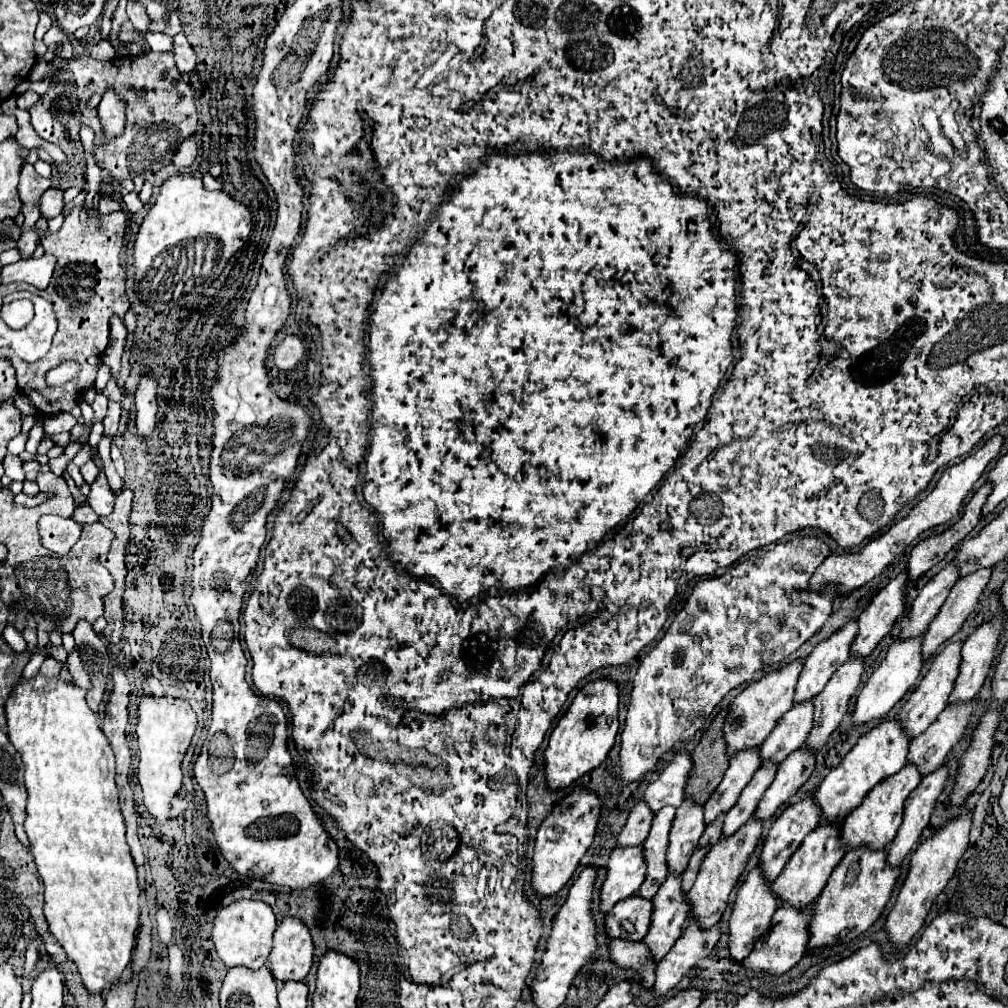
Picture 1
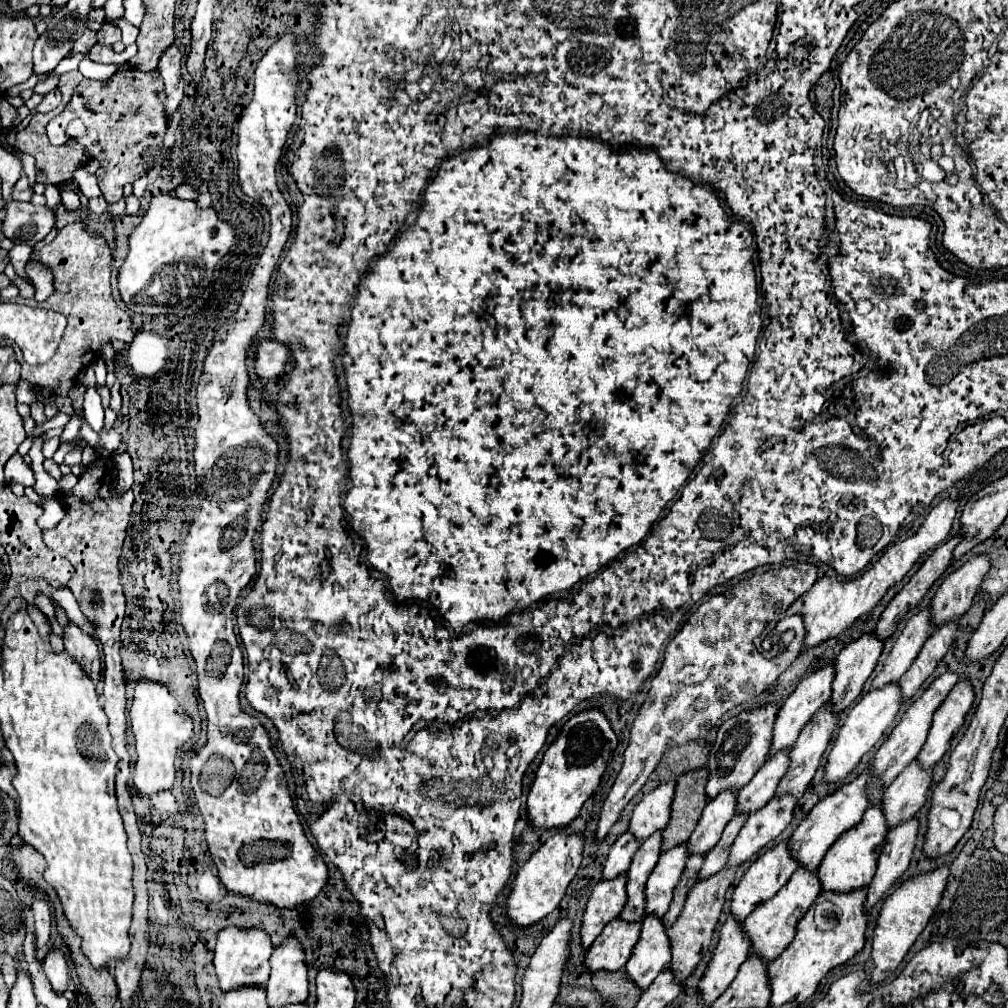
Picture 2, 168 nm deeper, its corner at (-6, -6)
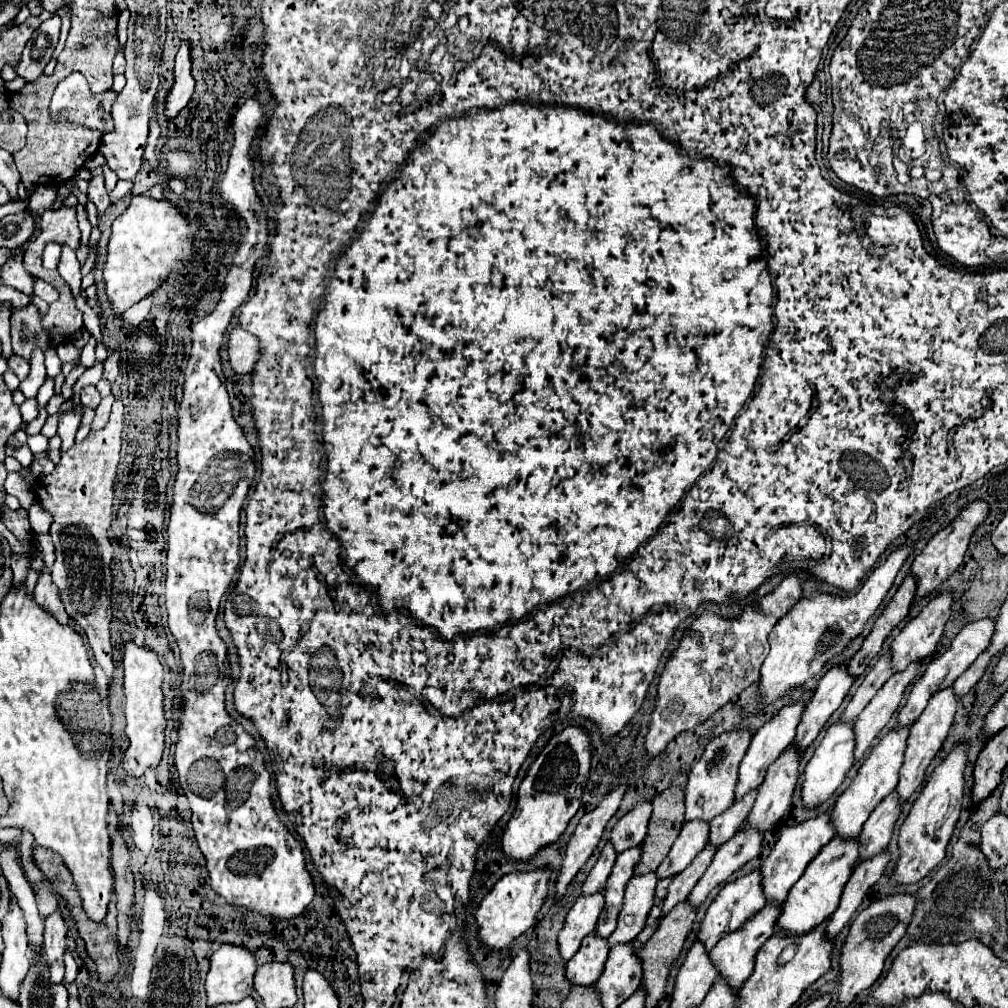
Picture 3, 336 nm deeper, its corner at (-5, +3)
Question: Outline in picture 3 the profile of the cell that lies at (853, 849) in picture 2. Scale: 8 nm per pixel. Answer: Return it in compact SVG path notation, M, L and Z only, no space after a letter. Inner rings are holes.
M833 838L807 866L803 876L797 880L795 886L791 886L785 904L781 906L781 914L777 918L777 932L785 930L791 936L803 936L805 932L813 930L815 926L823 924L835 906L839 904L841 892L857 864L859 856L859 842L857 840L847 840L843 842L841 838Z

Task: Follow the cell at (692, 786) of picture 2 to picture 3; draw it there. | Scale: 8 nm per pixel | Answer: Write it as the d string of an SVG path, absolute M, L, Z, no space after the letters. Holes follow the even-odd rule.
M667 788L663 794L655 796L647 838L641 844L643 852L635 866L633 876L657 870L657 866L669 854L671 844L679 836L679 830L683 826L683 814L685 814L683 788Z

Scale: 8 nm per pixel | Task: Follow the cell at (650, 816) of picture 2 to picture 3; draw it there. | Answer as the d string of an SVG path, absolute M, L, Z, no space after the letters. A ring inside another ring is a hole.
M651 802L637 804L631 812L627 812L611 830L609 842L615 846L615 852L621 854L629 848L639 846L647 836L647 822L651 816Z

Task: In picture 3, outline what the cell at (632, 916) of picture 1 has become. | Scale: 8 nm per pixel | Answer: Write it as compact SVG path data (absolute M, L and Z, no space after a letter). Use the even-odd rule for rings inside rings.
M589 934L587 938L583 938L581 948L577 950L577 954L565 966L567 980L573 986L595 984L599 974L603 972L607 954L609 954L607 940L599 938L595 934Z

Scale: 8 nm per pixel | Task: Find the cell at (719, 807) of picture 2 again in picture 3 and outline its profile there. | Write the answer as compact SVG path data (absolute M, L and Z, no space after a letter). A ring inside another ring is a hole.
M703 820L687 822L681 828L679 838L673 842L667 858L659 864L659 868L655 872L657 878L659 880L671 878L671 876L677 876L683 868L687 868L693 862L693 858L705 848L707 834L709 834L709 824L707 822L703 822Z

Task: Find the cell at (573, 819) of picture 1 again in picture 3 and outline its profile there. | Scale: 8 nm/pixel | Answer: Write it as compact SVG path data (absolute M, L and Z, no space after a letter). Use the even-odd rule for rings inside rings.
M551 870L507 874L481 900L481 904L479 904L477 912L475 912L475 926L477 926L477 938L479 938L479 942L489 952L507 948L517 936L521 936L527 928L533 926L535 916L537 916L539 908L543 906L545 896L547 896L547 886L549 886L551 874L553 874Z

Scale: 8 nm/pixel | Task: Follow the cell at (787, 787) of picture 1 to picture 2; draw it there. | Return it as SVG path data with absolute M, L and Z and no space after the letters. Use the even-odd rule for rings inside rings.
M774 795L774 799L760 807L756 815L750 815L730 849L728 865L740 865L748 861L766 843L776 839L792 821L796 803L798 801L792 799L792 795L784 795L784 799L776 799Z

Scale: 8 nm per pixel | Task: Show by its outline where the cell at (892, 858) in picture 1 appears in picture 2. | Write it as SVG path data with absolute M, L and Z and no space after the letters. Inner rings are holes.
M914 815L908 823L900 823L900 827L892 827L892 831L888 831L878 857L878 871L868 887L868 897L866 897L868 909L872 909L880 901L880 897L908 869L914 853L918 829L920 829L920 821Z

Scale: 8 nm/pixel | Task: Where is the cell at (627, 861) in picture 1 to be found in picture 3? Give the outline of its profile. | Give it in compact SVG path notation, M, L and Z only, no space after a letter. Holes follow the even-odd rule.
M593 894L579 898L573 908L565 916L565 926L559 932L557 946L559 946L559 956L567 962L581 946L581 940L591 934L597 926L599 912L603 910L603 894Z

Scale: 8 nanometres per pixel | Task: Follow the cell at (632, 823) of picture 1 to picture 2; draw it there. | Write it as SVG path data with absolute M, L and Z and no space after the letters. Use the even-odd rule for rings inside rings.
M630 831L622 833L606 857L604 879L612 879L624 873L628 869L628 863L632 863L632 855L638 851L638 847L640 847L640 841Z

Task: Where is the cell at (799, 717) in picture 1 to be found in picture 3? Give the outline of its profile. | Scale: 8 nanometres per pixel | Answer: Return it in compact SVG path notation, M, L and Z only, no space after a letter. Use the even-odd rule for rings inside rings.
M755 790L751 794L747 794L743 800L729 806L729 810L725 810L723 814L719 814L717 818L713 818L709 822L709 844L713 848L719 848L723 842L727 842L735 836L735 832L741 828L743 820L749 814L753 800L755 800Z

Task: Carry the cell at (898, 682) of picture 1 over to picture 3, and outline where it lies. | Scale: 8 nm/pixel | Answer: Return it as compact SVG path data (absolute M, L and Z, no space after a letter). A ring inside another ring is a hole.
M833 724L827 734L823 736L821 744L815 748L813 758L807 762L803 770L803 786L801 786L801 800L807 810L817 808L819 804L827 802L831 794L839 788L845 774L851 770L853 764L853 750L855 750L855 738L853 738L853 726L851 724Z

